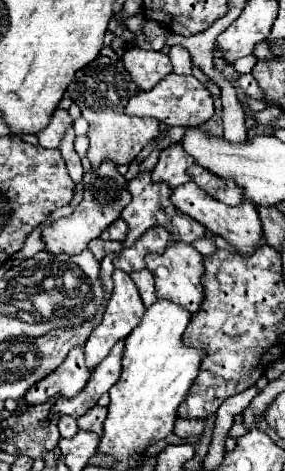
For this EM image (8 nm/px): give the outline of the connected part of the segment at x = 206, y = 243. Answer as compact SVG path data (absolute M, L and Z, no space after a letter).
M209 235L209 237L201 237L201 239L197 239L197 241L193 243L193 247L195 247L201 255L211 255L213 251L217 251L215 241L213 241L211 235Z

